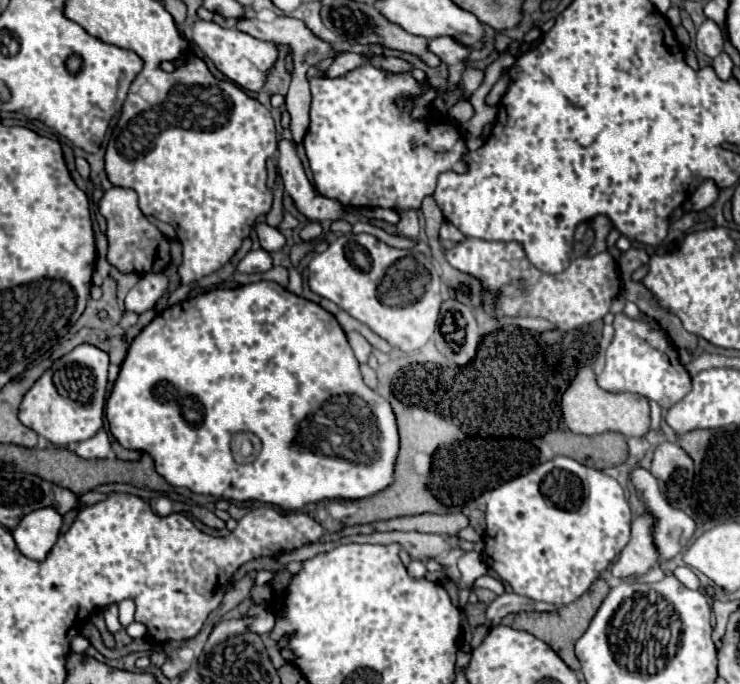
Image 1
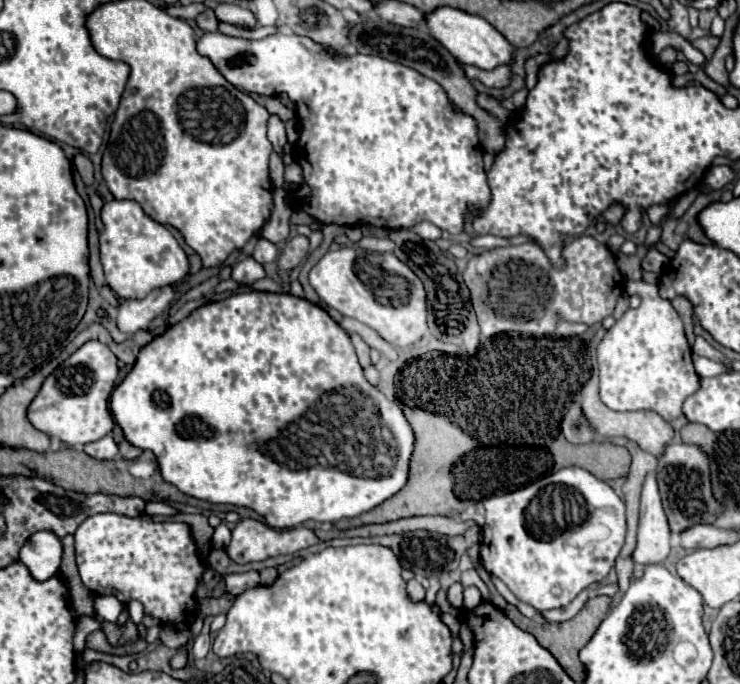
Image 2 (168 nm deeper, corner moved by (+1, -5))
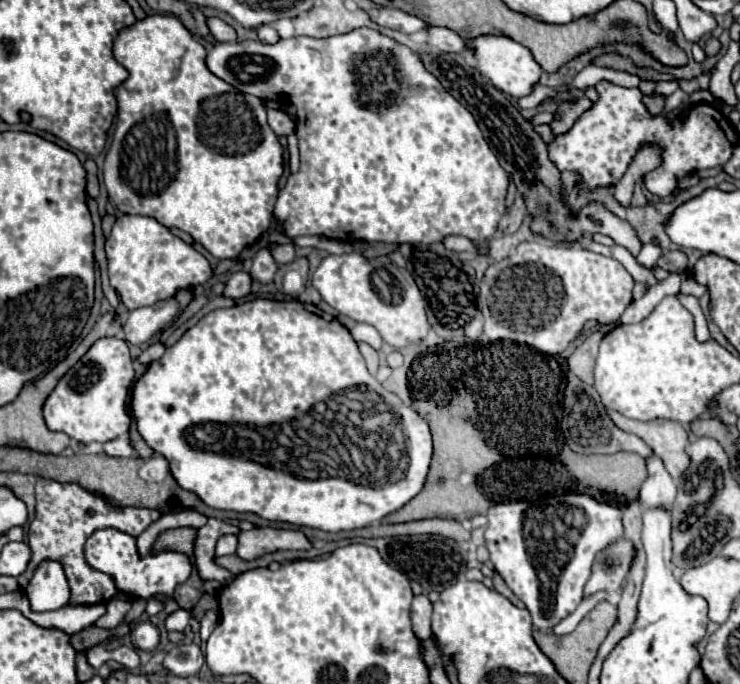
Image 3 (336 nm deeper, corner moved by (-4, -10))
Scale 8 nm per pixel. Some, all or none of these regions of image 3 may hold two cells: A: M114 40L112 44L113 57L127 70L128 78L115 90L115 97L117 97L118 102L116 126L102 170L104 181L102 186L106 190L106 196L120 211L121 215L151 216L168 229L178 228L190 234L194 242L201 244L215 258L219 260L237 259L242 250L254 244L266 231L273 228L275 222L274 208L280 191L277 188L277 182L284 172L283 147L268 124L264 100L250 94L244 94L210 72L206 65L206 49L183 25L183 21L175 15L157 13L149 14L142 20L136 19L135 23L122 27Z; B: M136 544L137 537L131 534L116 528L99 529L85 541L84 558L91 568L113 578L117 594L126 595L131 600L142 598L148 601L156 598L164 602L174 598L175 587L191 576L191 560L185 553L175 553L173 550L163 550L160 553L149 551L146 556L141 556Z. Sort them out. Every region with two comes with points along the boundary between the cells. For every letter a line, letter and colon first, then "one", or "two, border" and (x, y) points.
A: one
B: one

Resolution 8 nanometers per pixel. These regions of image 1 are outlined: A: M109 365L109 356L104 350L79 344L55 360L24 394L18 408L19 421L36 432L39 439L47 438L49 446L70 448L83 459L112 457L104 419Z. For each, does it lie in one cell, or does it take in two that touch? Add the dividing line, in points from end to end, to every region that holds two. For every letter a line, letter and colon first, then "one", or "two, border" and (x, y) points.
A: two, border (105, 428), (99, 429), (86, 439), (73, 442), (69, 447)

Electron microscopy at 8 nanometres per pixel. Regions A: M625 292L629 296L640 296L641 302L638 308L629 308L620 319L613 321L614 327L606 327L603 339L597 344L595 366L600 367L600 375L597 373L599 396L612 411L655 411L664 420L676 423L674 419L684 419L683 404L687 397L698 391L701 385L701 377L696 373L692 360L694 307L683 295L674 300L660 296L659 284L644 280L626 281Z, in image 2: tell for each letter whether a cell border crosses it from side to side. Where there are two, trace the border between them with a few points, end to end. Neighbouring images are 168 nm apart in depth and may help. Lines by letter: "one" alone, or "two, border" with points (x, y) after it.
A: two, border (671, 300), (673, 308), (681, 319), (684, 334), (690, 344)

